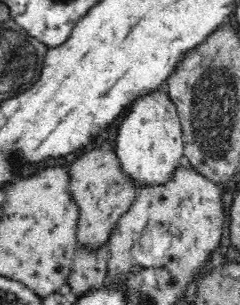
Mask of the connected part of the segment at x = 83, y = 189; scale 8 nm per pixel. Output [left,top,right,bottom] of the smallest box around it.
[68,141,138,250]

